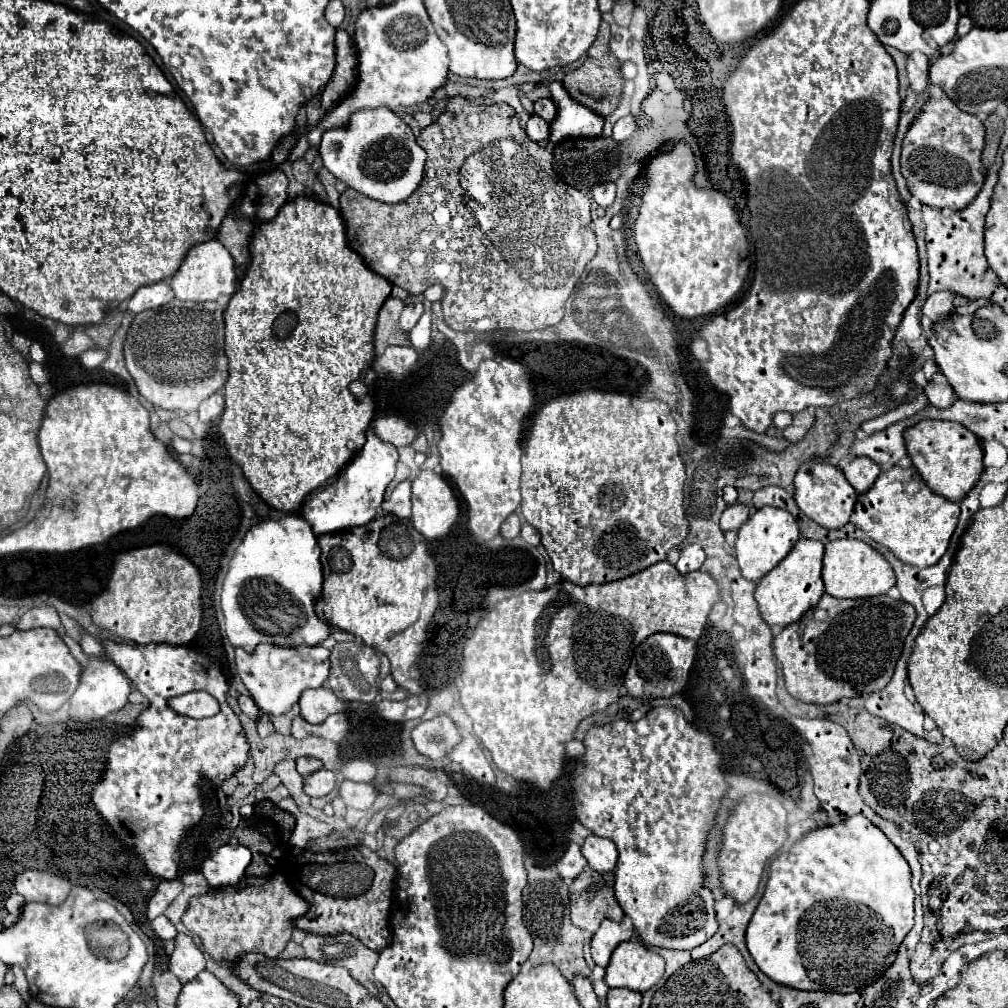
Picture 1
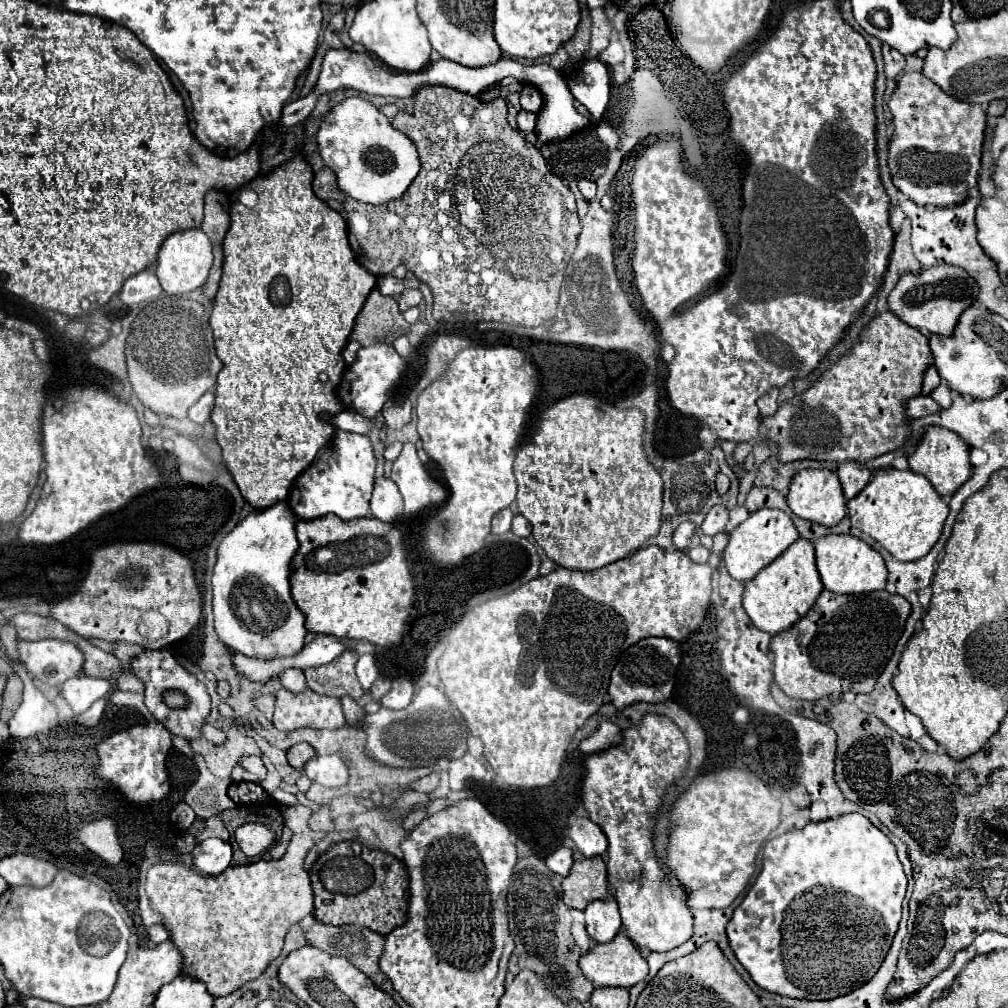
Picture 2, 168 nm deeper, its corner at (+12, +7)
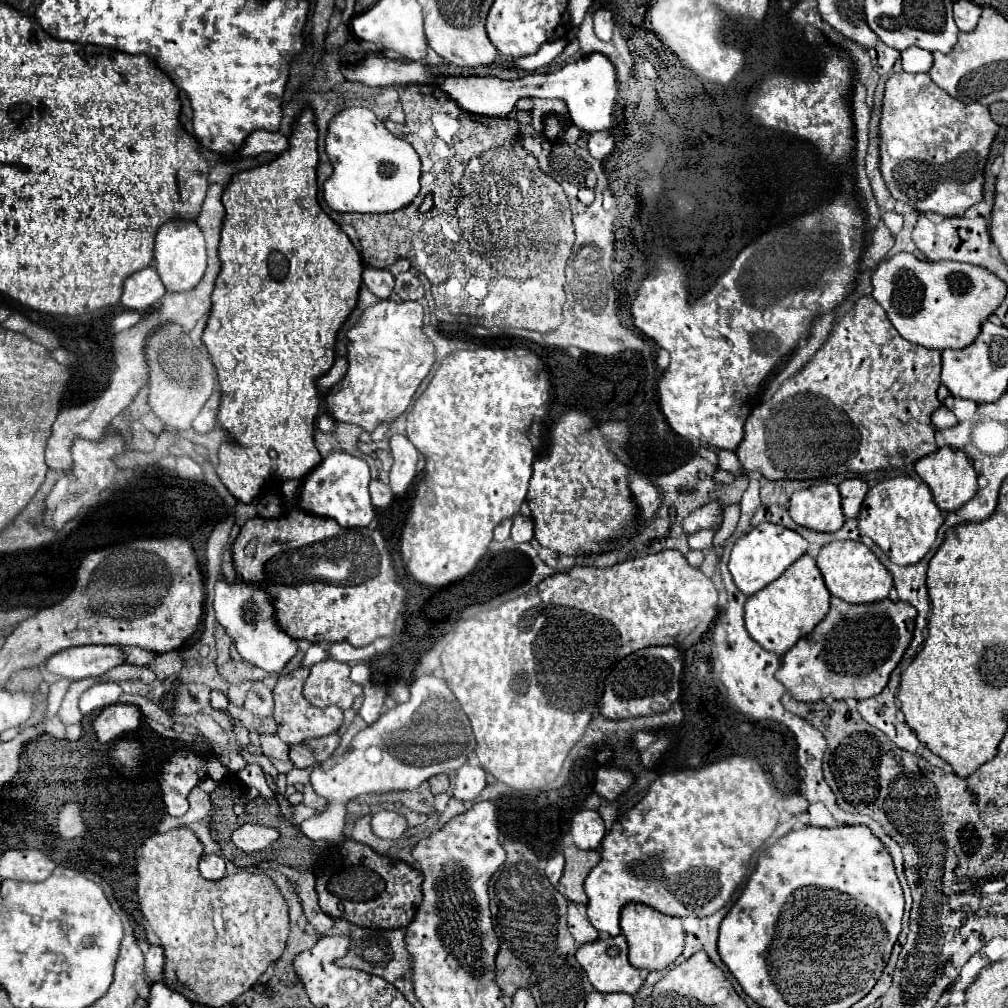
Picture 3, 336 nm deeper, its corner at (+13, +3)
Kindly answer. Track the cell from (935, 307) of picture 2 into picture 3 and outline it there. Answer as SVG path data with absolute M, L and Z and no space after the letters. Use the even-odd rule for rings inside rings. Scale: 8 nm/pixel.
M900 252L878 262L872 272L872 296L908 342L930 350L958 350L976 340L982 324L1002 304L1006 284L982 266L954 260L928 262Z

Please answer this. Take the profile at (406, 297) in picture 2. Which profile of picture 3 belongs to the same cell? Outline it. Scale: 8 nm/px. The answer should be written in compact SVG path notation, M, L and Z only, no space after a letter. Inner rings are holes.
M402 272L396 276L396 286L394 292L402 298L402 300L420 300L424 296L424 286L418 280L416 274L412 272Z

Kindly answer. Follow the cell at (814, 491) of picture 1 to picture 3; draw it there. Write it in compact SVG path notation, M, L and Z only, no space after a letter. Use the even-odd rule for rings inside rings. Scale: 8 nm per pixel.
M820 484L794 492L788 510L796 524L816 532L836 532L844 524L840 492L834 484Z

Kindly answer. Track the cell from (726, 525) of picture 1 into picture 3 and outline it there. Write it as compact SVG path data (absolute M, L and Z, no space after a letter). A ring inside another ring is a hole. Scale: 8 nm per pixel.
M700 530L700 532L688 536L688 546L690 546L690 550L706 550L712 546L712 538L714 538L714 532Z

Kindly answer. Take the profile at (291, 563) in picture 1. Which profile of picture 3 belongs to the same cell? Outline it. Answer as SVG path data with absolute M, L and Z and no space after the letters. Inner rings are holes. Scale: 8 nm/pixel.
M222 576L216 584L214 610L216 610L216 620L234 638L234 644L246 662L260 666L266 672L280 672L294 658L298 650L296 640L280 630L280 626L274 620L272 600L266 598L266 594L260 588L248 586L240 578L234 584L226 584Z

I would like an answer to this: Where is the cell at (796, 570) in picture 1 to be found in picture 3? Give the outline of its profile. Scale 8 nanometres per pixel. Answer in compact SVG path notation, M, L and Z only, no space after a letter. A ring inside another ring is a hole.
M804 554L778 580L746 600L746 630L768 652L784 656L800 638L812 632L830 610L830 592L816 562Z

